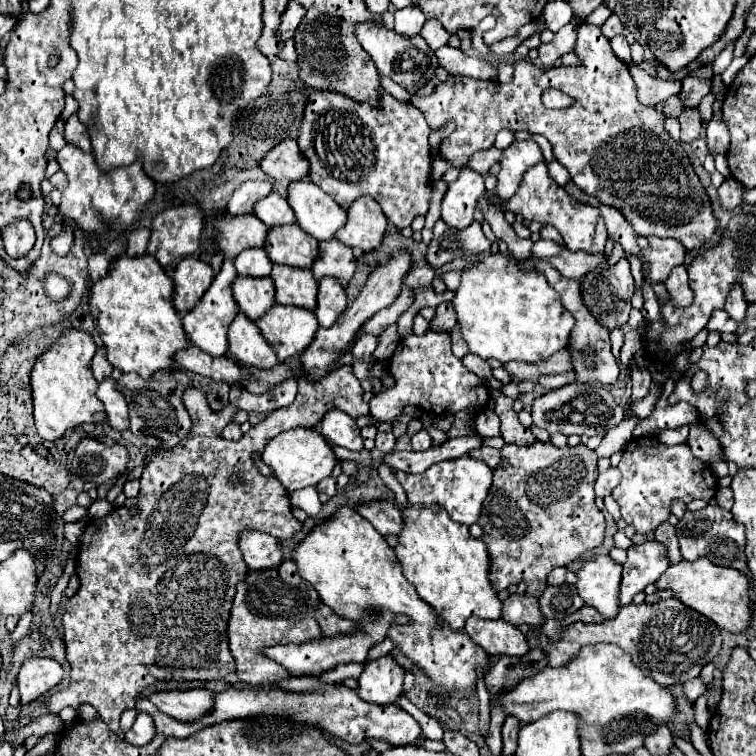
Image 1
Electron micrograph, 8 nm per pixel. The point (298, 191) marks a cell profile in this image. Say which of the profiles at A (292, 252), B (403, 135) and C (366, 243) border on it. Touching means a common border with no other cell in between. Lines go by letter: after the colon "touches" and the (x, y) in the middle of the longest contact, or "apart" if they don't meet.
A: touches (308, 232)
B: touches (327, 194)
C: touches (341, 226)

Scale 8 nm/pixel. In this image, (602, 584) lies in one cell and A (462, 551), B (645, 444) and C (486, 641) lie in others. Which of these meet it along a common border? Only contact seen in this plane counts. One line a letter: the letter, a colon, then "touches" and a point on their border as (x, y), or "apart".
A: apart
B: apart
C: apart

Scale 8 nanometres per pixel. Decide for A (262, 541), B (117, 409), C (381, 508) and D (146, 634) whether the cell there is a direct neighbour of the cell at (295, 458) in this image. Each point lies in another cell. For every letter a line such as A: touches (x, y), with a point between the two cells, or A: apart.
A: apart
B: apart
C: apart
D: touches (287, 430)

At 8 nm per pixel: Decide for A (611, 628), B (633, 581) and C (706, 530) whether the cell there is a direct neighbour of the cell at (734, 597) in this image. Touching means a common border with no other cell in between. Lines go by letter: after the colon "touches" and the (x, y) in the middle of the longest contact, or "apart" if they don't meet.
A: touches (698, 611)
B: touches (663, 572)
C: touches (714, 563)

